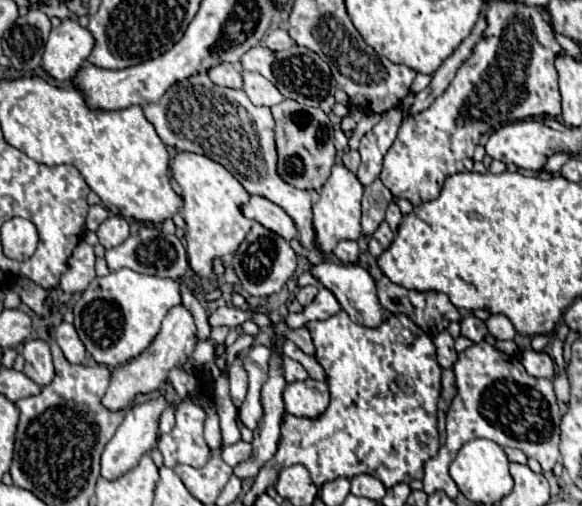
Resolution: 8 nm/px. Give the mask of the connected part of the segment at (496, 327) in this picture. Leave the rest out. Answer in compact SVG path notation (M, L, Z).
M496 314L496 316L490 316L486 320L486 326L488 326L488 332L496 338L496 340L514 340L516 336L516 328L512 326L512 322L508 318L504 318L502 314Z

